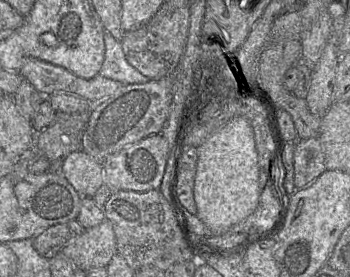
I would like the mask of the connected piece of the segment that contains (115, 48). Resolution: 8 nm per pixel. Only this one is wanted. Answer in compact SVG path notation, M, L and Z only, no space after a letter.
M104 30L105 54L99 75L123 85L146 83L150 79L132 67L126 60L121 41Z

